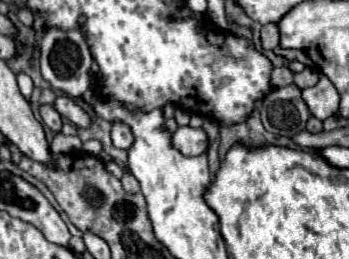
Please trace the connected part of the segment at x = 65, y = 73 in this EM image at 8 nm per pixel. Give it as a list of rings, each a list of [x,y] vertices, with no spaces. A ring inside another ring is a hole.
[[[48,27],[46,35],[42,37],[40,43],[40,69],[42,69],[42,77],[56,89],[72,95],[72,97],[82,97],[82,93],[90,87],[90,63],[92,63],[92,55],[90,49],[86,45],[86,39],[82,37],[82,33],[78,29],[54,29]]]

